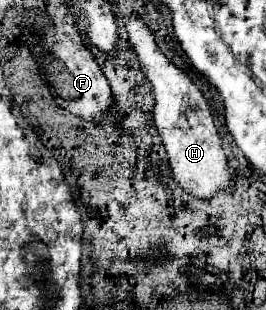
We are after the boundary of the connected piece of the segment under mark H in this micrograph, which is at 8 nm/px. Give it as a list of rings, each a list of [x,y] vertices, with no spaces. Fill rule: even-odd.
[[[133,16],[127,22],[127,32],[133,50],[141,60],[141,68],[147,80],[153,84],[155,126],[167,150],[175,182],[195,198],[213,198],[219,190],[225,190],[231,184],[231,170],[227,156],[221,148],[221,138],[213,124],[207,100],[203,98],[201,90],[191,82],[191,78],[183,70],[173,66],[165,58],[165,54],[161,54],[159,46],[155,44],[153,32],[147,30],[147,24],[143,20]]]

